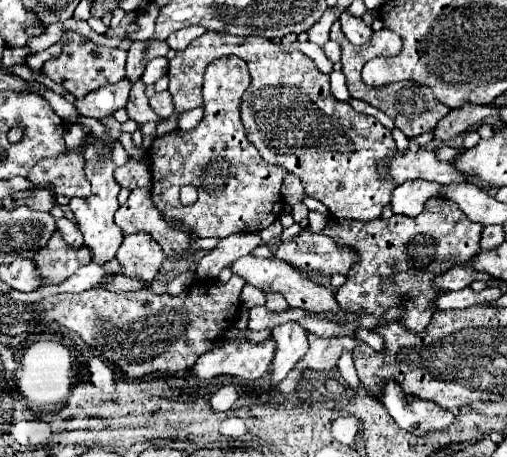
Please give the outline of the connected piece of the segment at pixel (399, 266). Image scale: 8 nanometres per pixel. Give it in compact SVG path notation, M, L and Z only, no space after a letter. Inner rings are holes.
M430 200L416 218L404 214L394 214L388 220L376 218L372 222L332 218L324 234L336 244L358 252L356 266L348 270L346 282L336 292L338 304L346 312L372 314L376 318L382 318L392 306L402 306L406 312L400 316L400 322L410 332L422 332L436 312L434 300L444 294L434 286L434 278L458 264L466 264L478 254L482 224L468 220L452 200Z

